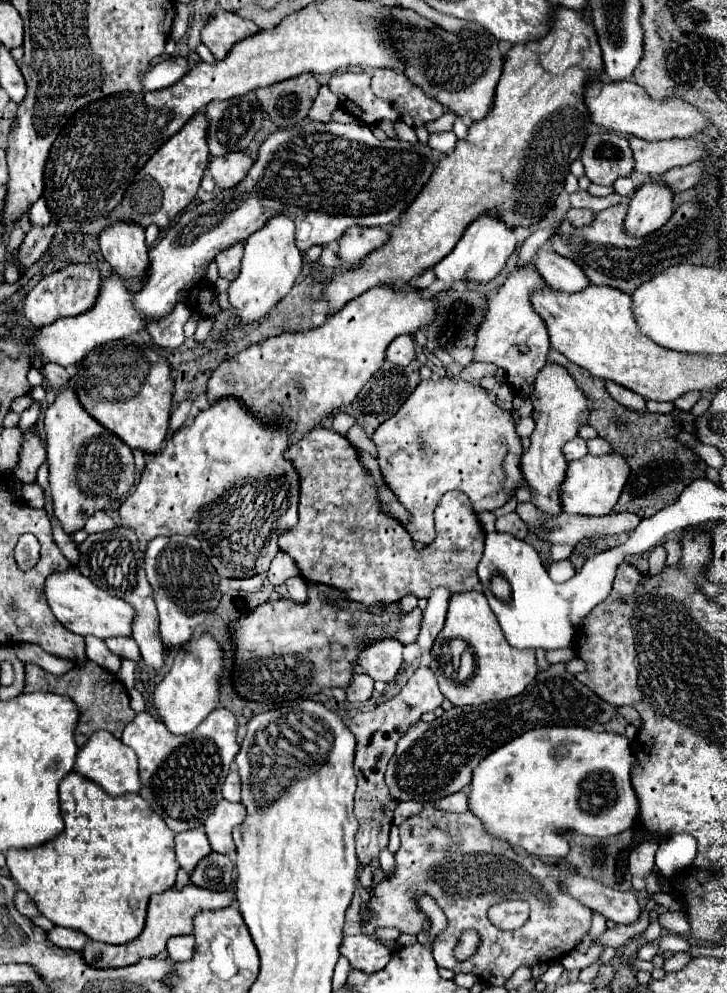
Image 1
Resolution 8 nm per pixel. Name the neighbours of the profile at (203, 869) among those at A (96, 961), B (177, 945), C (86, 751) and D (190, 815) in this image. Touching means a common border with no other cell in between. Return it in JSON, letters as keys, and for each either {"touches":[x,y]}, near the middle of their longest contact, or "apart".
{"A":{"touches":[209,888]},"B":"apart","C":"apart","D":"apart"}

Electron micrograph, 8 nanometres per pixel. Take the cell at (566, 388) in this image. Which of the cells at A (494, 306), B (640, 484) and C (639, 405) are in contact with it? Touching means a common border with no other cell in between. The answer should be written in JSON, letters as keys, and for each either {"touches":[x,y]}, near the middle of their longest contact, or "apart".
{"A":{"touches":[536,379]},"B":{"touches":[576,384]},"C":"apart"}

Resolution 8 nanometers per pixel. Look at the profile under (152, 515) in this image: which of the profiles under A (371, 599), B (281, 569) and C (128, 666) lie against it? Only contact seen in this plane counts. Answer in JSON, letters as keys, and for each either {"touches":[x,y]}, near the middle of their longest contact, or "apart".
{"A":{"touches":[298,493]},"B":{"touches":[271,561]},"C":"apart"}

